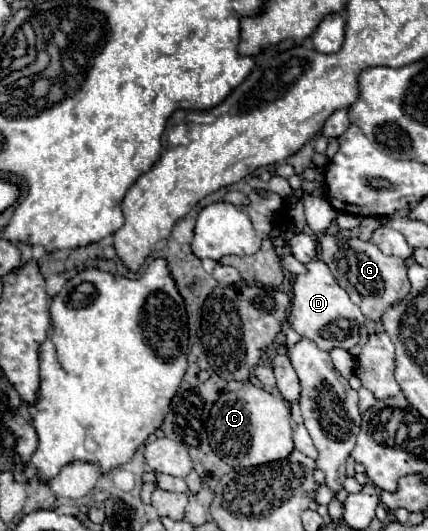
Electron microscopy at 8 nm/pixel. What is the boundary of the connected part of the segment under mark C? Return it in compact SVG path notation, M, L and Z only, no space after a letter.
M244 383L238 391L224 391L210 411L206 423L212 451L232 467L252 467L284 459L292 453L290 403L264 389Z

